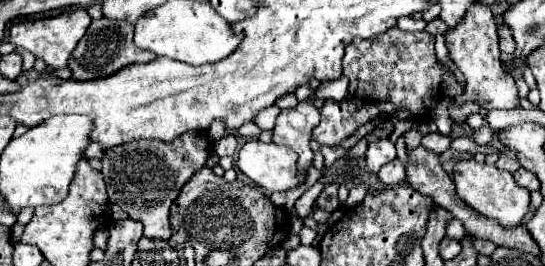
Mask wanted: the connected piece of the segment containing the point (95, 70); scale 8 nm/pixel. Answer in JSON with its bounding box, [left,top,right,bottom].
[69,17,157,81]

